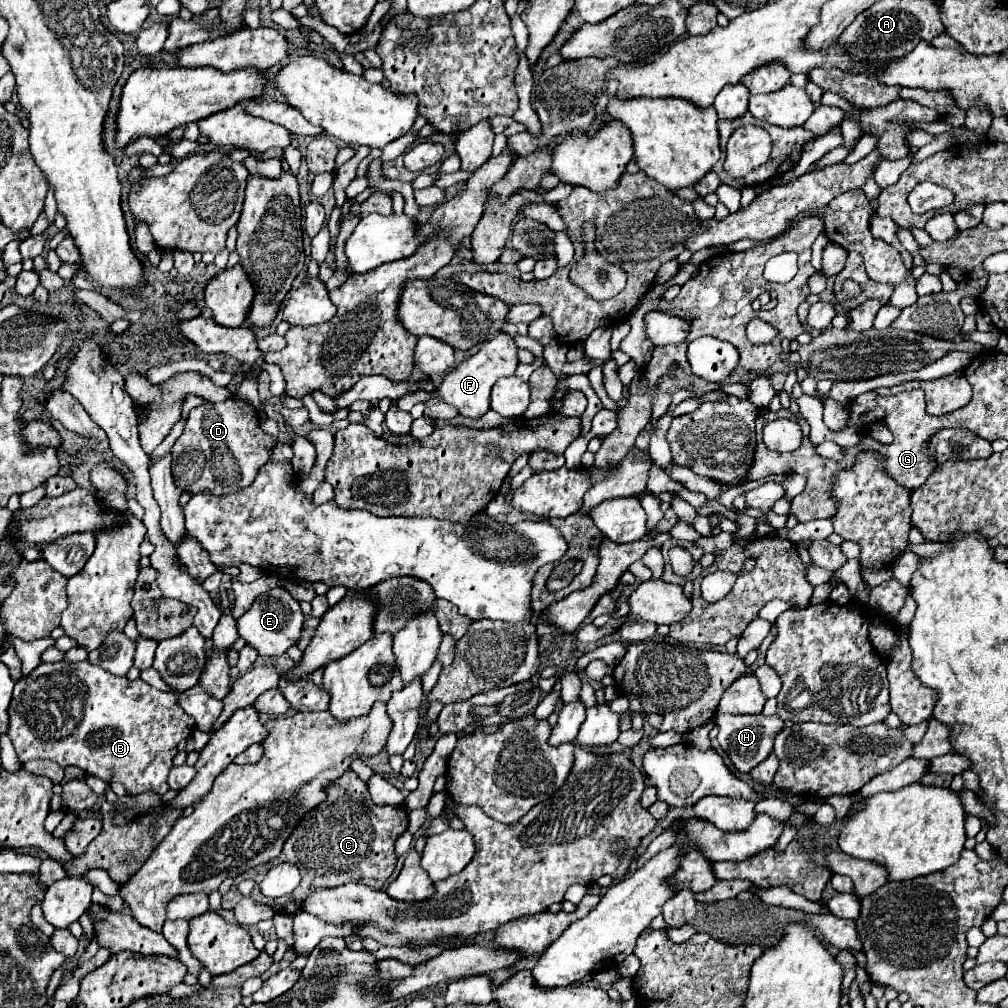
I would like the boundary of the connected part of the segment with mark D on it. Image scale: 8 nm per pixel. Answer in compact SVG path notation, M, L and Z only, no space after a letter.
M234 397L226 399L224 403L204 403L204 405L190 411L186 429L172 447L172 457L174 457L172 477L174 477L174 483L176 483L178 489L188 491L188 493L210 491L210 493L216 493L216 495L224 495L224 493L240 491L240 489L252 485L258 469L270 459L270 453L272 453L276 443L278 443L278 437L266 435L260 429L258 413L250 403L246 403L242 399L234 399Z

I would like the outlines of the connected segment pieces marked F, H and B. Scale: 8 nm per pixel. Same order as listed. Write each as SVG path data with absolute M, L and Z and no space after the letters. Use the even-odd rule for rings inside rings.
M500 333L494 339L486 341L476 355L472 355L468 361L460 363L454 371L450 371L446 375L446 379L442 381L442 385L434 393L424 393L422 391L422 393L416 393L416 395L406 395L406 397L402 397L402 401L398 401L398 407L404 409L404 411L410 411L416 403L428 401L434 395L438 395L444 403L450 403L450 405L458 407L460 415L466 415L466 417L472 417L472 419L482 417L490 409L490 389L492 389L492 385L500 377L514 375L516 367L518 367L518 347L516 347L516 343L510 335Z
M718 713L716 723L720 727L718 741L720 741L722 749L728 753L734 767L744 775L750 773L754 769L754 765L760 765L772 753L774 737L784 729L784 721L778 715L766 717L762 713L760 715L724 715L724 713Z
M60 661L60 663L42 663L38 665L30 675L22 677L16 687L14 687L14 697L12 697L12 703L10 703L10 729L8 729L8 737L12 739L14 747L16 747L16 753L18 753L18 759L20 763L26 763L30 759L50 759L50 761L56 761L60 763L62 767L68 767L68 765L76 765L80 767L84 773L90 773L90 775L96 775L100 777L102 781L106 783L112 783L112 781L120 781L128 795L140 795L140 793L146 793L146 791L156 791L160 795L164 795L170 787L166 783L166 777L168 777L168 771L172 767L172 759L174 755L178 753L178 743L182 739L188 739L194 731L194 719L190 715L186 715L178 705L176 705L176 695L174 693L168 693L168 691L158 691L154 689L152 685L148 685L146 681L142 679L136 679L136 681L130 681L126 677L118 677L118 675L112 675L110 671L98 667L98 665L90 665L90 661L80 661L80 663L70 663L70 661Z

